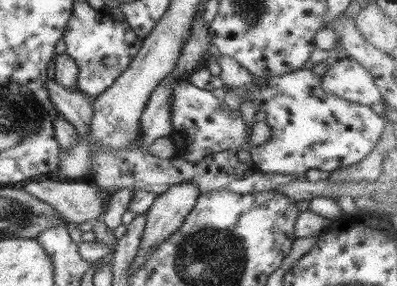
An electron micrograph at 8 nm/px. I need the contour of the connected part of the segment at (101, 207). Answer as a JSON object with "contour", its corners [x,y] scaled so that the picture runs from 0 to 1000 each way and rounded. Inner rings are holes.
{"contour":[[[93,622],[58,636],[50,657],[131,724],[166,780],[219,794],[264,734],[270,685],[217,629],[149,636]]]}

